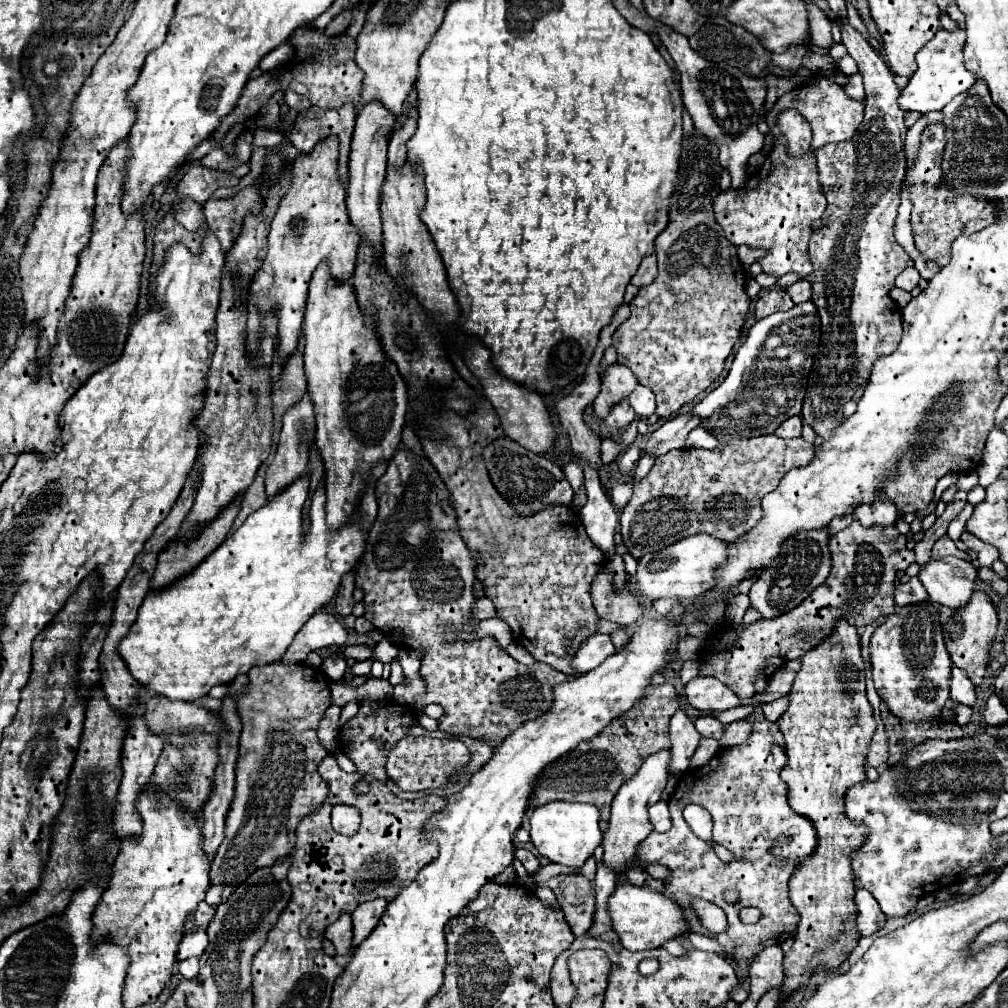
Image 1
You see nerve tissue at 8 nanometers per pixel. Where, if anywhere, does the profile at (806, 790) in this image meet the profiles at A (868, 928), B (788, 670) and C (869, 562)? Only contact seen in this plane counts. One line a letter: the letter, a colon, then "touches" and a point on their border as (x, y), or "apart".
A: touches (856, 914)
B: touches (794, 677)
C: touches (830, 633)

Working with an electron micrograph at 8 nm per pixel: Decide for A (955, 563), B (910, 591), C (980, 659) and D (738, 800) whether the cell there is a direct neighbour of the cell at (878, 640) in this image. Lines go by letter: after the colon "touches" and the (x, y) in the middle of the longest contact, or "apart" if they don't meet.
A: touches (934, 602)
B: touches (912, 603)
C: touches (943, 637)
D: apart

